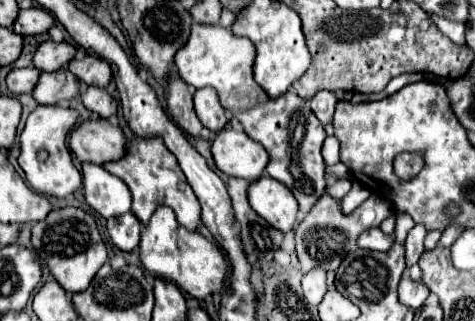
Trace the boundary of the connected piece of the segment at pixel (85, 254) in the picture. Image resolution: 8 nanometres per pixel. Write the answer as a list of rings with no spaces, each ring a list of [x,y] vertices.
[[[63,207],[63,209],[51,211],[47,219],[33,225],[31,241],[41,261],[49,267],[49,271],[59,281],[59,285],[69,293],[85,291],[91,279],[95,277],[95,273],[107,261],[107,247],[97,231],[97,223],[83,209]]]

